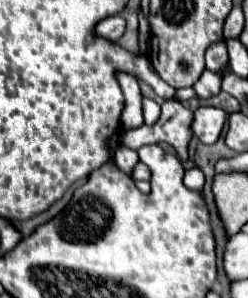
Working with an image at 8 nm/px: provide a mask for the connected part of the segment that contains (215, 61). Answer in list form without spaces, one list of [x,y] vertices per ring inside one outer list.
[[[218,42],[218,44],[212,44],[208,50],[206,50],[206,68],[208,70],[222,70],[228,62],[228,52],[226,52],[226,44],[224,42]]]

